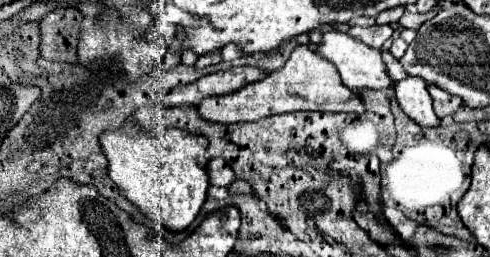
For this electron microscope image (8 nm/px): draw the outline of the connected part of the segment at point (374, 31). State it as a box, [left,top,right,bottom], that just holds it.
[349,24,393,48]

